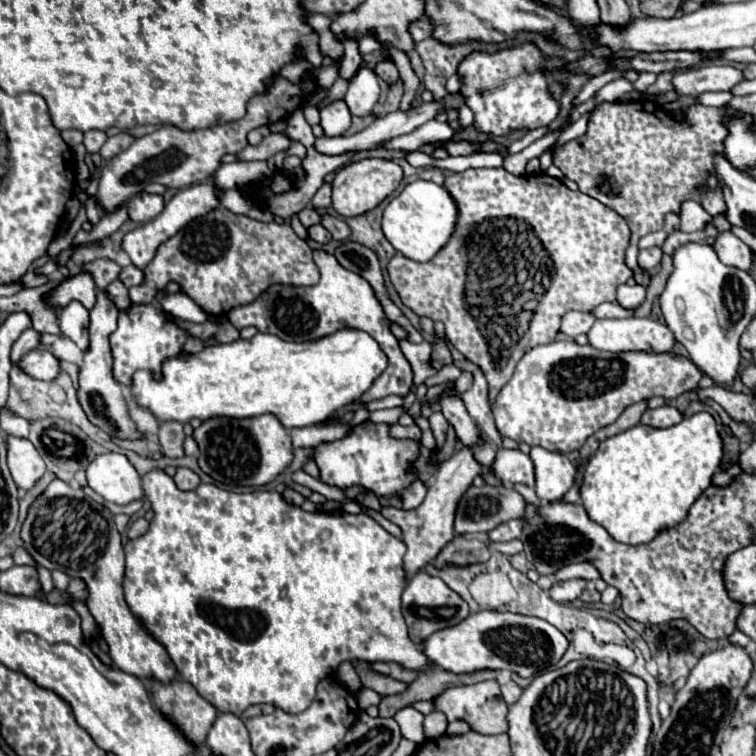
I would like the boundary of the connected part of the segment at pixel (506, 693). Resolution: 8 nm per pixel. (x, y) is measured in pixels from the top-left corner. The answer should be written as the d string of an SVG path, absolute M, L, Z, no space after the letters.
M507 682L501 686L501 692L503 692L503 698L507 704L515 704L521 696L521 688L515 684L515 682Z

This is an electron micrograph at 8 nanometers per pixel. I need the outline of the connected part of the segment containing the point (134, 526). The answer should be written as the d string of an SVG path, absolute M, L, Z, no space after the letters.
M144 517L133 522L128 530L128 538L133 540L145 534L149 529L149 521Z

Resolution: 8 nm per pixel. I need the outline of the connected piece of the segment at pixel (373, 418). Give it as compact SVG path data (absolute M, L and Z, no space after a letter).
M393 408L393 410L375 410L369 414L367 422L373 424L393 424L397 422L397 416L401 414L401 408Z

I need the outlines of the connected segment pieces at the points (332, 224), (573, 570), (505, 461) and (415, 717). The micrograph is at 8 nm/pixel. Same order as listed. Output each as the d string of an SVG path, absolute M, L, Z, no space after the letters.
M323 216L321 224L323 224L329 232L331 232L333 240L337 240L337 242L345 242L345 240L351 236L349 226L347 226L343 220L339 220L339 218L333 218L333 216Z
M581 562L581 564L569 564L561 570L557 570L555 578L557 580L573 580L573 578L581 578L581 580L597 580L601 574L599 570L589 564L589 562Z
M497 450L497 458L493 464L493 472L507 484L527 484L529 488L535 486L535 470L533 462L521 450Z
M403 708L393 718L401 726L401 732L407 740L411 740L415 744L421 744L421 740L425 740L423 716L415 708Z

